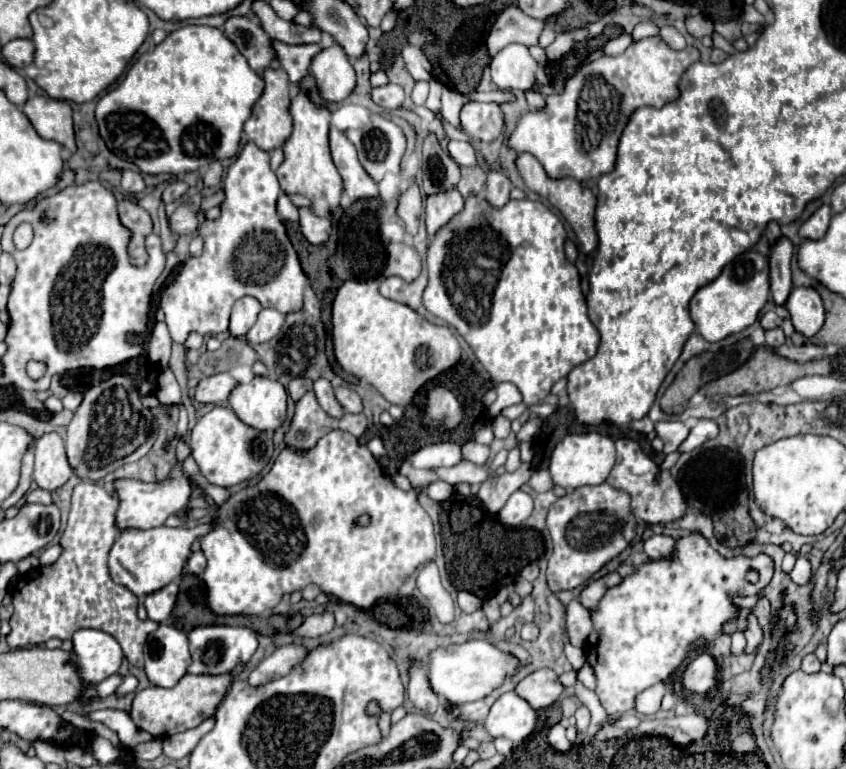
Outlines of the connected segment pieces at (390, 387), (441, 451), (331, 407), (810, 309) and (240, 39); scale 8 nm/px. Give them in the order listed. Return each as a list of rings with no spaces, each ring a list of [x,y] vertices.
[[[390,243],[386,271],[372,281],[344,281],[332,305],[332,335],[338,363],[344,371],[378,389],[386,401],[400,407],[406,407],[424,383],[450,371],[460,361],[460,343],[448,327],[430,325],[410,307],[388,301],[378,291],[386,277],[396,275],[408,281],[408,277],[420,275],[420,267],[422,261],[414,247]]]
[[[448,441],[448,443],[436,443],[426,445],[420,451],[412,453],[408,457],[414,467],[452,467],[462,461],[462,445]]]
[[[324,377],[316,379],[316,381],[314,381],[314,393],[316,393],[316,399],[318,399],[320,407],[322,407],[328,415],[332,415],[332,417],[344,415],[340,403],[336,403],[336,397],[334,397],[334,391],[332,391],[332,385],[330,385],[328,379],[324,379]]]
[[[794,287],[786,301],[792,325],[804,337],[814,337],[824,325],[824,305],[812,287]]]
[[[230,17],[222,29],[226,37],[236,43],[238,51],[248,59],[252,69],[262,73],[264,69],[272,67],[276,53],[272,49],[272,39],[260,23],[254,23],[246,17]]]

